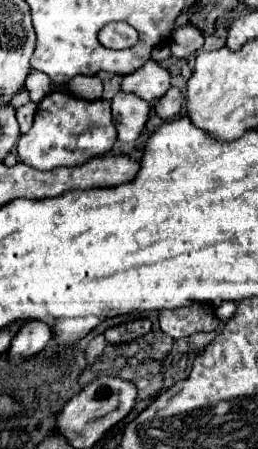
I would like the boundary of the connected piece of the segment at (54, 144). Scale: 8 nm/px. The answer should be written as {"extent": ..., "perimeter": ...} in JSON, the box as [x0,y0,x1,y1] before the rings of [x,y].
{"extent":[16,91,118,171],"perimeter":[[[54,91],[40,101],[34,125],[28,133],[20,137],[16,151],[22,163],[40,171],[48,171],[62,165],[78,165],[92,157],[104,155],[112,149],[116,139],[118,129],[112,121],[110,101],[88,101],[68,91]]]}

